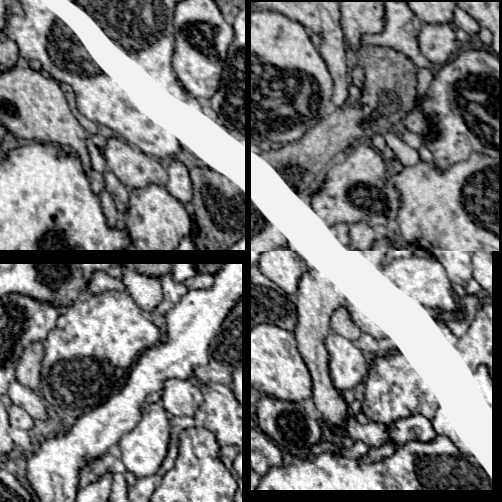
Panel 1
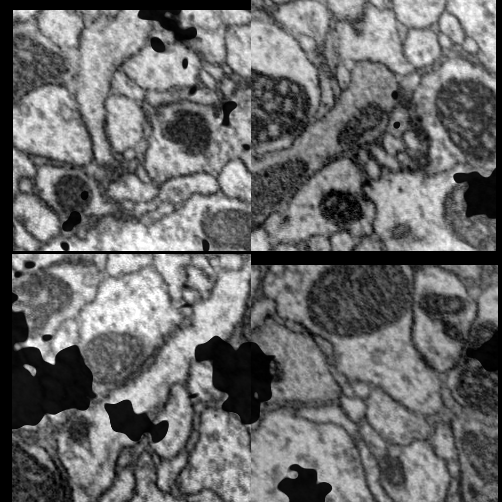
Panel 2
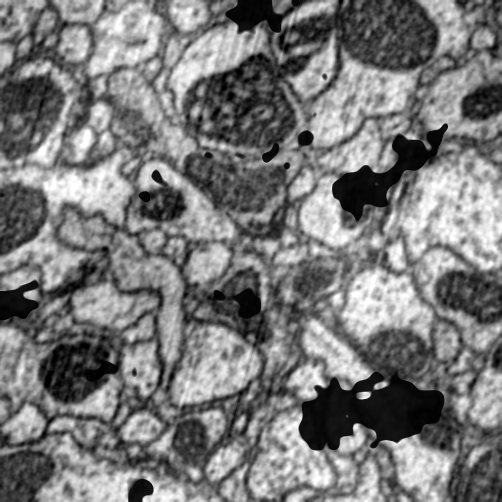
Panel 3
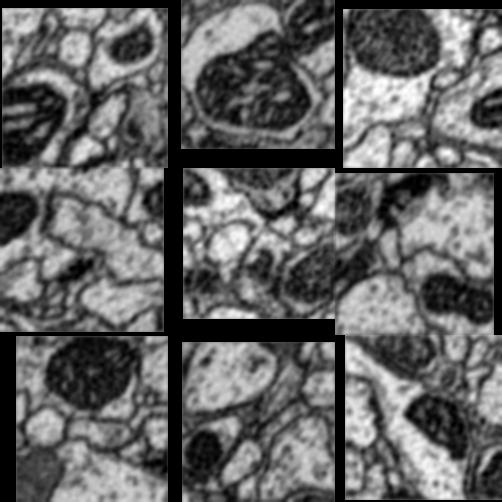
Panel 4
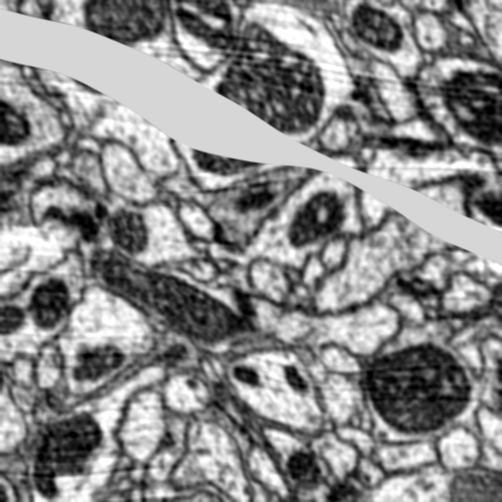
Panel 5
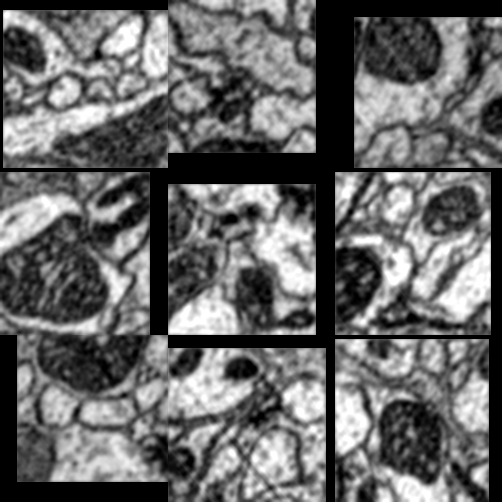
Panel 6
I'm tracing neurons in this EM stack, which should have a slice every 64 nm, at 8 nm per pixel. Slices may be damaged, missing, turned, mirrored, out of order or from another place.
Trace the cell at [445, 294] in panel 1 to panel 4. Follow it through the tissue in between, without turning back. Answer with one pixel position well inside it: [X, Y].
[117, 305]

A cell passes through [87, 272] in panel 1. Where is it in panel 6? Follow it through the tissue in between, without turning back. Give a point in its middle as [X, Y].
[286, 246]

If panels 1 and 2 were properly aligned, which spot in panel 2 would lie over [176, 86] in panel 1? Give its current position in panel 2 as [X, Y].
[418, 363]

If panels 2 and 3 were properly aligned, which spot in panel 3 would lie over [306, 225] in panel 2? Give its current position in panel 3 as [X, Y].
[188, 225]

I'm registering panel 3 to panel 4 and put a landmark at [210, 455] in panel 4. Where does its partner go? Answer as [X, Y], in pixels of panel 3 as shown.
[196, 448]

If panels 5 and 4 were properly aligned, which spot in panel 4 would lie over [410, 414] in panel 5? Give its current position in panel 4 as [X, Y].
[98, 393]

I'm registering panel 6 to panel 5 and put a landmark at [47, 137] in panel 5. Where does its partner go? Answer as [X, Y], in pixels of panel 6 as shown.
[463, 129]

